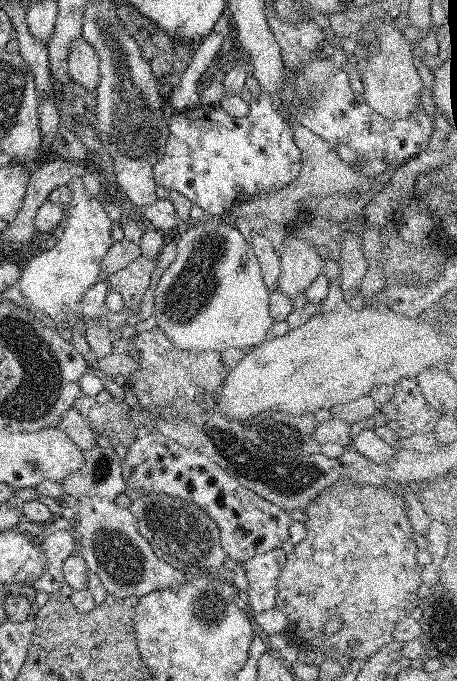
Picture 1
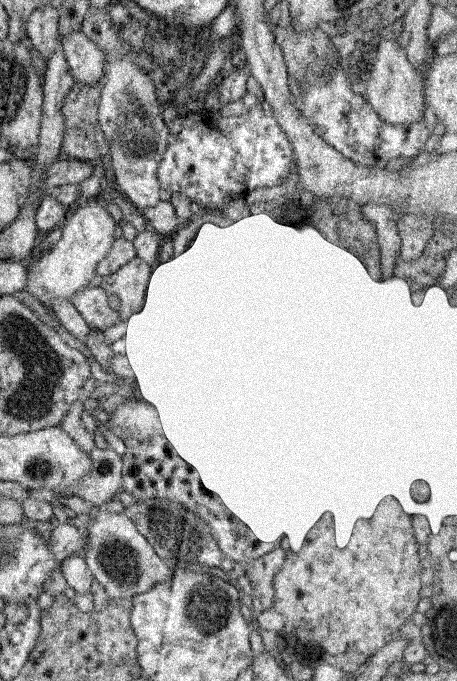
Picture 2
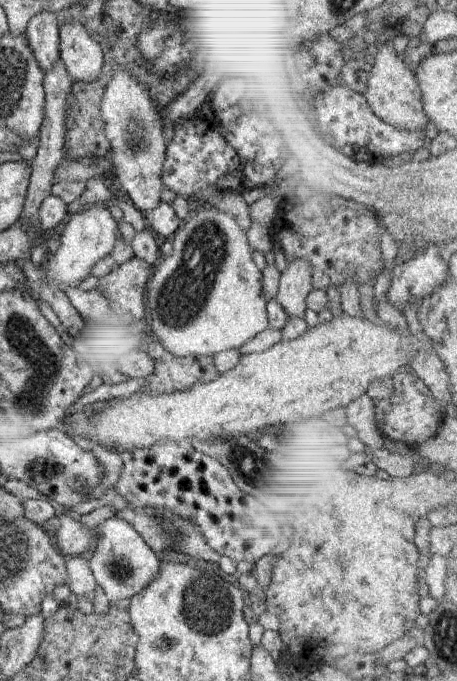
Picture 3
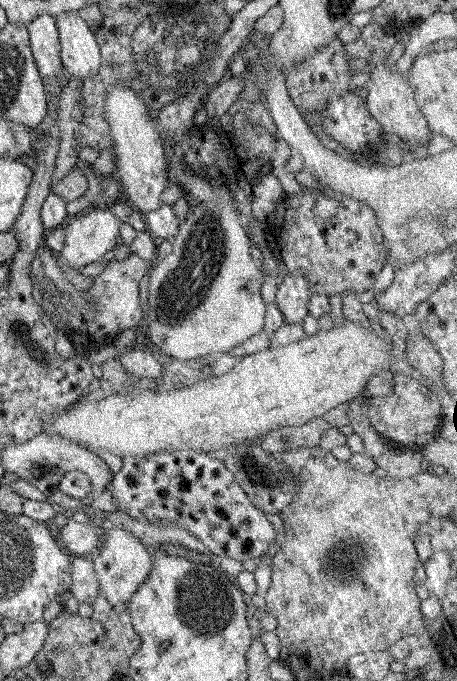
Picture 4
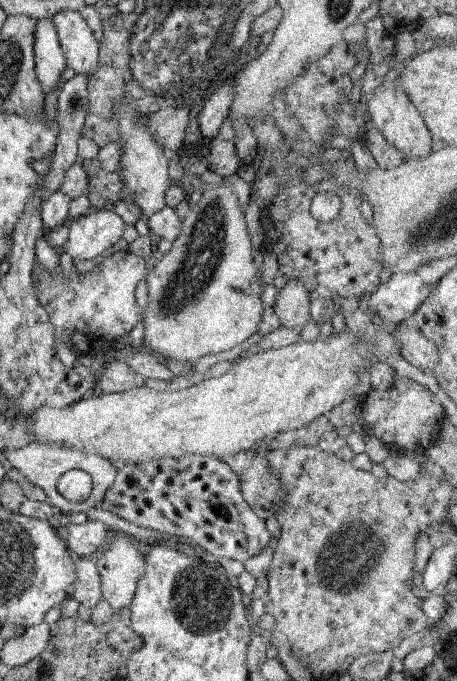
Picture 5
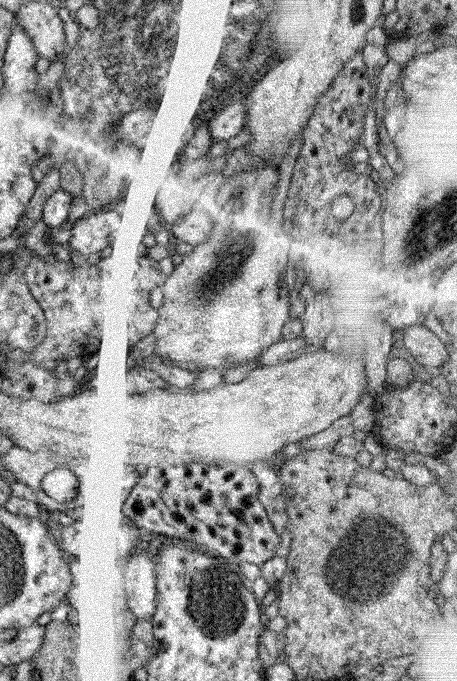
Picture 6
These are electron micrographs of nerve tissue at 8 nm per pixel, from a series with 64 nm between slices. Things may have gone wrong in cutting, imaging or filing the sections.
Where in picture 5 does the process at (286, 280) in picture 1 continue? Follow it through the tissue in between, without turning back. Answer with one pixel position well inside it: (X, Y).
(292, 307)

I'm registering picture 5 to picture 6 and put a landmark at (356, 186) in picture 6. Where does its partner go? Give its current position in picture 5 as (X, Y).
(341, 185)

